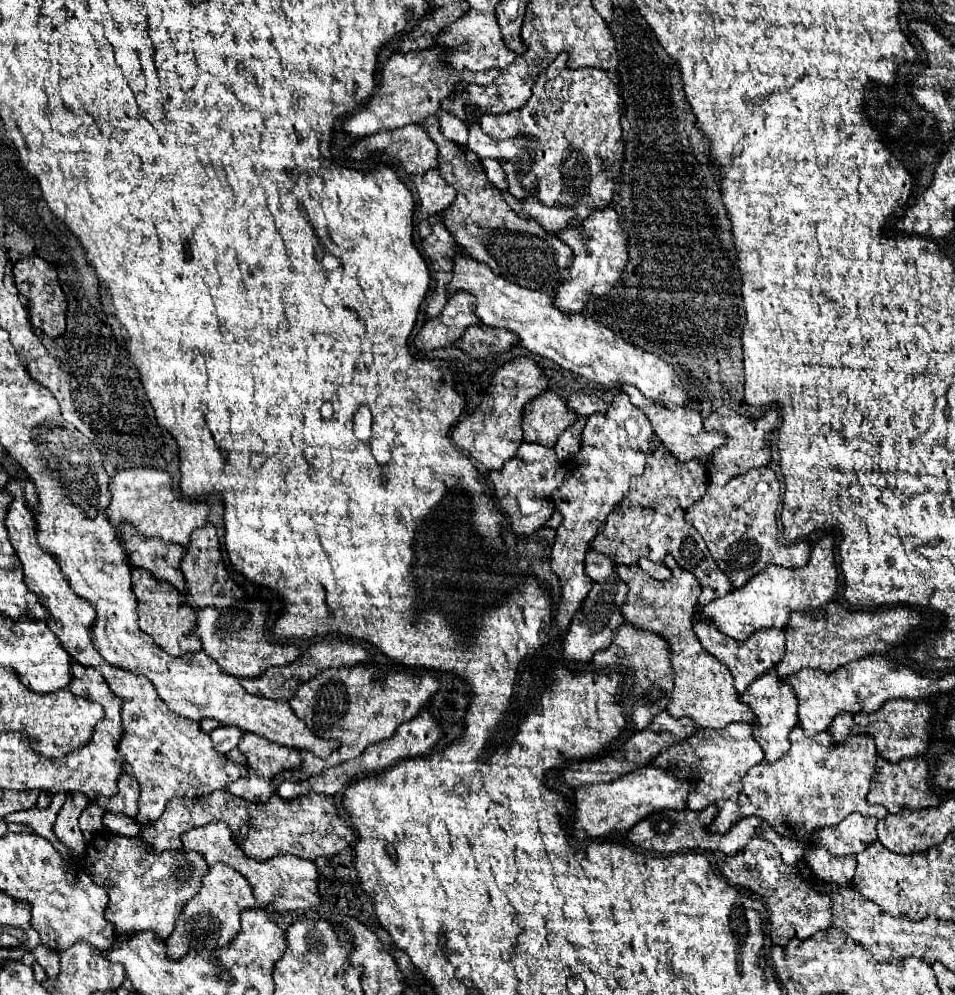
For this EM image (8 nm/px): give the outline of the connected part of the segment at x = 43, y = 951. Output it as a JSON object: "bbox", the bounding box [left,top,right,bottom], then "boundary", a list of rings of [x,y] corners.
{"bbox":[35,945,59,977],"boundary":[[[39,945],[35,951],[35,959],[45,967],[47,977],[55,977],[59,971],[59,955],[55,951],[51,951],[49,947]]]}

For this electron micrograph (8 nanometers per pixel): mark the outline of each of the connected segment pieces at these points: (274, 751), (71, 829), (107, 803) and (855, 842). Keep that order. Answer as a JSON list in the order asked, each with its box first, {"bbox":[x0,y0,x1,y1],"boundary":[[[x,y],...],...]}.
[{"bbox":[227,733,301,803],"boundary":[[[243,733],[237,749],[241,753],[245,753],[247,757],[247,765],[249,765],[249,777],[241,777],[237,779],[235,783],[227,785],[227,793],[231,795],[237,795],[237,797],[243,797],[247,801],[253,801],[253,803],[267,803],[269,797],[275,793],[275,787],[271,783],[271,779],[277,775],[277,773],[283,773],[285,769],[297,769],[301,765],[301,755],[297,749],[289,749],[289,747],[283,747],[279,743],[271,743],[269,739],[263,739],[255,733]]]},{"bbox":[53,792,89,853],"boundary":[[[78,792],[69,795],[67,798],[65,805],[61,807],[61,811],[57,815],[53,831],[55,831],[57,839],[63,841],[69,849],[73,849],[77,853],[83,853],[83,849],[85,849],[85,837],[83,837],[83,833],[79,829],[77,817],[89,805],[89,797]]]},{"bbox":[95,773,139,819],"boundary":[[[123,773],[117,779],[117,787],[119,787],[117,795],[99,797],[95,799],[95,805],[107,813],[125,813],[135,819],[139,813],[139,783],[135,783],[133,777]]]},{"bbox":[809,813,875,857],"boundary":[[[859,813],[849,815],[839,825],[823,827],[815,831],[809,843],[825,847],[833,857],[849,857],[861,853],[871,841],[875,841],[875,821],[873,817],[863,817]]]}]

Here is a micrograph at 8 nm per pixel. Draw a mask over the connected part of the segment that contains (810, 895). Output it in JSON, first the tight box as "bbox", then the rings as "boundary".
{"bbox":[715,839,833,945],"boundary":[[[751,839],[751,843],[743,851],[735,853],[733,857],[715,851],[715,859],[717,859],[717,867],[721,869],[721,873],[733,885],[747,887],[763,899],[765,907],[769,909],[773,943],[785,945],[791,939],[807,939],[807,935],[815,935],[817,931],[831,927],[831,905],[833,903],[829,895],[817,893],[811,887],[811,883],[803,879],[797,865],[795,867],[785,865],[775,845],[763,839]]]}

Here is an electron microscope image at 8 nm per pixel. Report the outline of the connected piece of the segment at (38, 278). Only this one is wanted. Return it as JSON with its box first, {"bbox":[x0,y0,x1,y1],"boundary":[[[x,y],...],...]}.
{"bbox":[13,255,67,339],"boundary":[[[27,255],[13,265],[13,275],[15,275],[15,285],[17,285],[19,293],[27,299],[27,309],[29,309],[29,317],[31,317],[33,327],[41,329],[51,339],[63,335],[67,301],[65,301],[65,295],[59,287],[55,267],[37,255]]]}

